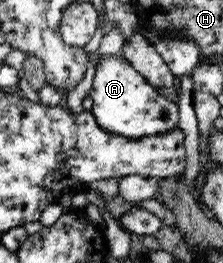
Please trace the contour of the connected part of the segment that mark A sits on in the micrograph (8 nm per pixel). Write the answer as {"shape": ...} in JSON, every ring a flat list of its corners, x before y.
{"shape":[[103,55,95,67,92,84,90,96,93,100,93,109,91,113,101,128,129,138,162,134,178,128,178,105,161,96,154,85,150,85,125,58]]}

